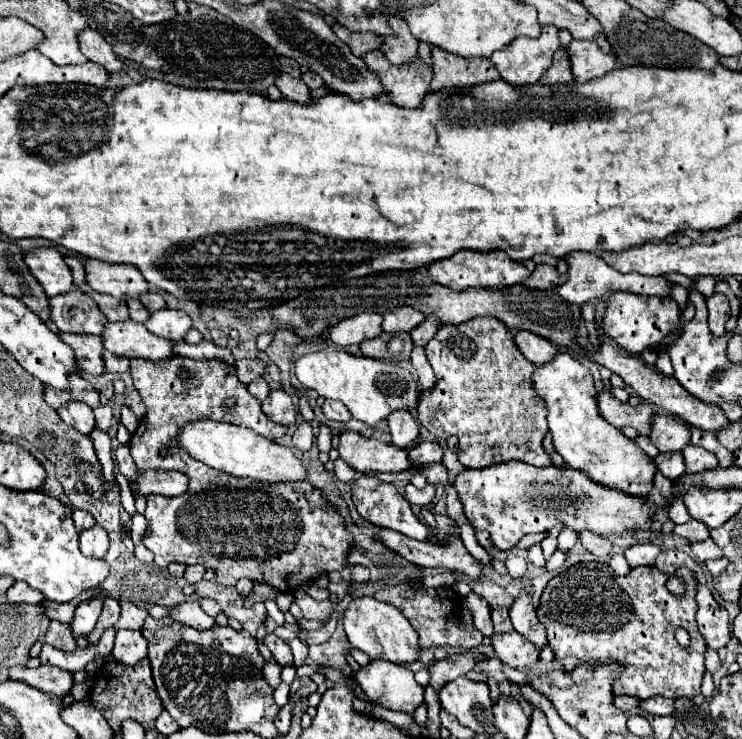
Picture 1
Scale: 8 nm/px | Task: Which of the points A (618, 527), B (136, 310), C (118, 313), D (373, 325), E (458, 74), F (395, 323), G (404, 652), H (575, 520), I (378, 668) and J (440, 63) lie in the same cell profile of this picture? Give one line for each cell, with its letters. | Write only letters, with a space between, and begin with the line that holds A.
A H
B
C
D
E J
F
G
I

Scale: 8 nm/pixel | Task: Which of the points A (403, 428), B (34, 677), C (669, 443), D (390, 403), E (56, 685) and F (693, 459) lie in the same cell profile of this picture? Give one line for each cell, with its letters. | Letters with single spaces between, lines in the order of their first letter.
A
B E
C
D
F

